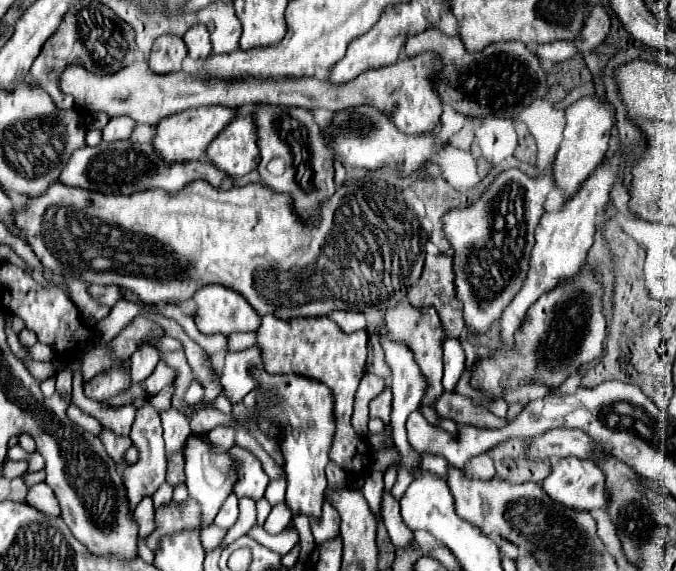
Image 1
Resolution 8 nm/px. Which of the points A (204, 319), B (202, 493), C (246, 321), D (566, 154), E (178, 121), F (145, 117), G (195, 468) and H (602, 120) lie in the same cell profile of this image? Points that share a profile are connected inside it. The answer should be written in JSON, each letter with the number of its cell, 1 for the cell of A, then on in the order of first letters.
{"A":1,"B":2,"C":1,"D":3,"E":4,"F":5,"G":2,"H":3}

